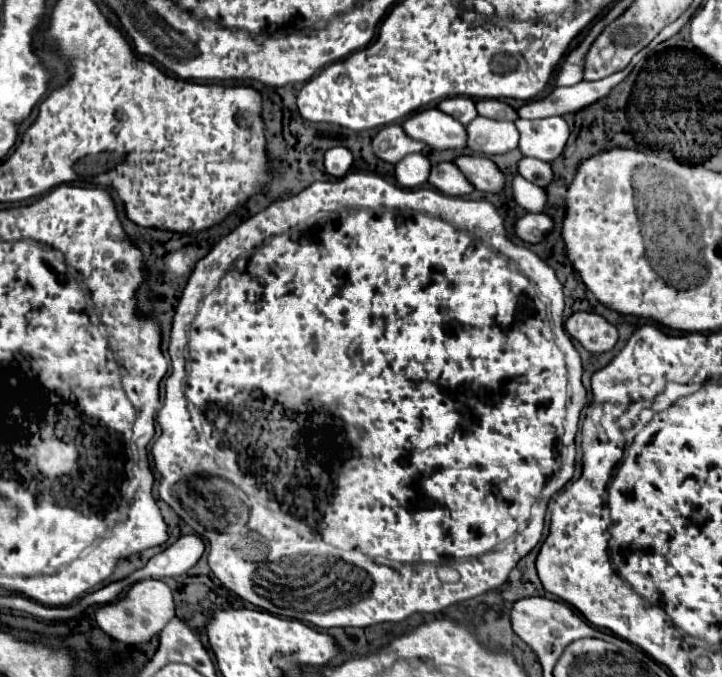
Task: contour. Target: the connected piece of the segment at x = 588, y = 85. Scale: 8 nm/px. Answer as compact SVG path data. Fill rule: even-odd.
M631 63L627 69L609 75L601 81L583 81L571 87L557 87L551 95L531 101L523 105L517 113L521 119L545 119L553 115L567 115L567 113L577 113L599 99L605 99L633 69L635 65Z

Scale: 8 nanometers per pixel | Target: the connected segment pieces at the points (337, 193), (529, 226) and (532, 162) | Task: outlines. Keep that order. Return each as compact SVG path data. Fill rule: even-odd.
M349 173L349 175L345 175L345 177L337 179L337 181L313 183L307 189L303 189L301 193L297 193L297 195L293 195L289 199L277 201L277 203L269 205L265 211L261 211L257 215L249 217L247 221L243 221L233 233L229 233L227 237L220 239L217 245L209 251L209 255L205 255L195 265L195 273L191 273L191 277L187 281L187 287L185 287L185 291L181 295L181 301L179 301L175 317L173 317L171 343L169 343L168 347L172 371L165 380L164 405L159 411L159 417L157 417L163 433L153 445L155 467L157 467L159 475L161 475L159 495L171 507L171 485L175 483L173 485L173 497L181 503L181 507L185 507L185 511L189 511L189 515L195 521L181 509L173 509L173 511L185 523L189 523L195 529L197 535L201 535L203 539L209 541L209 545L211 545L209 567L215 573L215 577L227 589L235 591L241 599L245 599L245 601L253 603L255 607L261 607L261 609L265 609L265 611L269 611L273 615L279 615L279 617L309 621L309 623L313 623L317 627L323 627L323 629L329 629L329 627L369 627L369 625L383 623L383 621L403 621L407 615L413 615L413 613L439 613L439 611L447 609L453 603L459 603L459 601L471 599L475 595L481 595L485 591L491 591L491 589L503 585L507 581L509 571L519 563L519 559L525 557L539 543L539 539L543 535L545 509L547 509L549 500L575 473L575 455L577 455L577 451L575 451L575 435L577 435L581 411L587 405L587 391L581 385L582 361L579 359L577 351L575 351L575 345L573 345L571 337L565 333L564 307L563 285L555 277L555 271L537 253L529 251L529 248L525 247L525 245L509 241L507 231L505 231L505 219L499 215L499 211L489 201L471 201L471 199L461 199L461 197L449 197L449 195L437 191L437 189L427 189L427 187L403 189L403 187L397 187L396 184L390 183L387 179L381 179L379 175L367 175L367 173ZM207 425L211 429L211 437L205 435ZM557 439L559 439L561 451L557 447ZM331 517L335 517L335 533L333 535L329 533L331 531L331 523L329 523ZM245 525L253 533L219 533L219 531L243 531Z
M527 213L515 225L517 237L527 243L539 243L551 229L553 229L553 219L545 213Z
M531 157L521 159L519 161L519 173L527 181L531 181L531 183L535 183L539 187L547 187L553 181L553 169L551 169L551 165L541 161L541 159L531 159Z

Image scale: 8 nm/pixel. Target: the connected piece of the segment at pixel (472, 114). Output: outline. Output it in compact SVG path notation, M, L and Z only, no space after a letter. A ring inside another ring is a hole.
M457 97L457 99L443 99L439 103L439 109L445 111L447 115L453 115L457 121L461 121L463 125L469 125L475 117L477 117L477 109L475 109L475 101L473 99L465 99L465 97Z

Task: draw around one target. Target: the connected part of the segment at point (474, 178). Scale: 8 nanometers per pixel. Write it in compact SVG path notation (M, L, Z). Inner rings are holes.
M461 155L455 165L463 171L463 175L473 183L475 189L485 193L501 193L505 189L505 177L499 167L479 155Z

